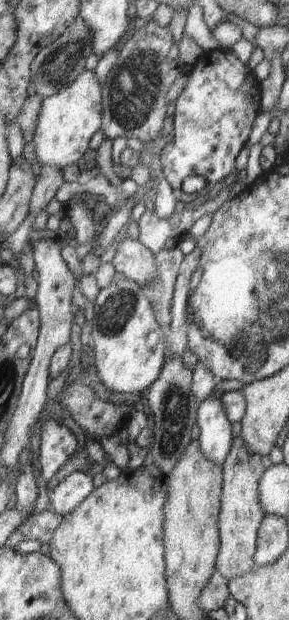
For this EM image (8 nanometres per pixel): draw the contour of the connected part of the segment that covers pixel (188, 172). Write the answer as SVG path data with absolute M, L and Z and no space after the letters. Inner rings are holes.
M230 49L204 51L189 68L185 89L175 102L172 142L160 152L165 179L179 205L206 196L236 170L236 159L249 139L255 118L261 113L260 88L250 66L241 62ZM189 176L203 176L207 186L199 192L185 194L182 184Z

